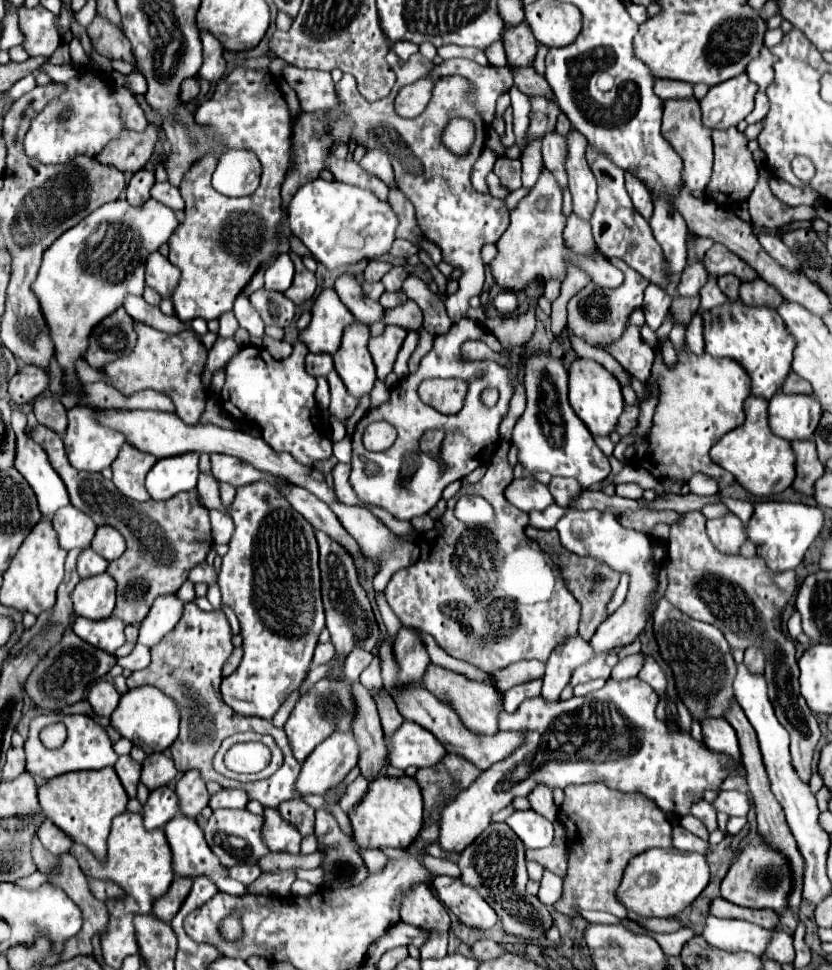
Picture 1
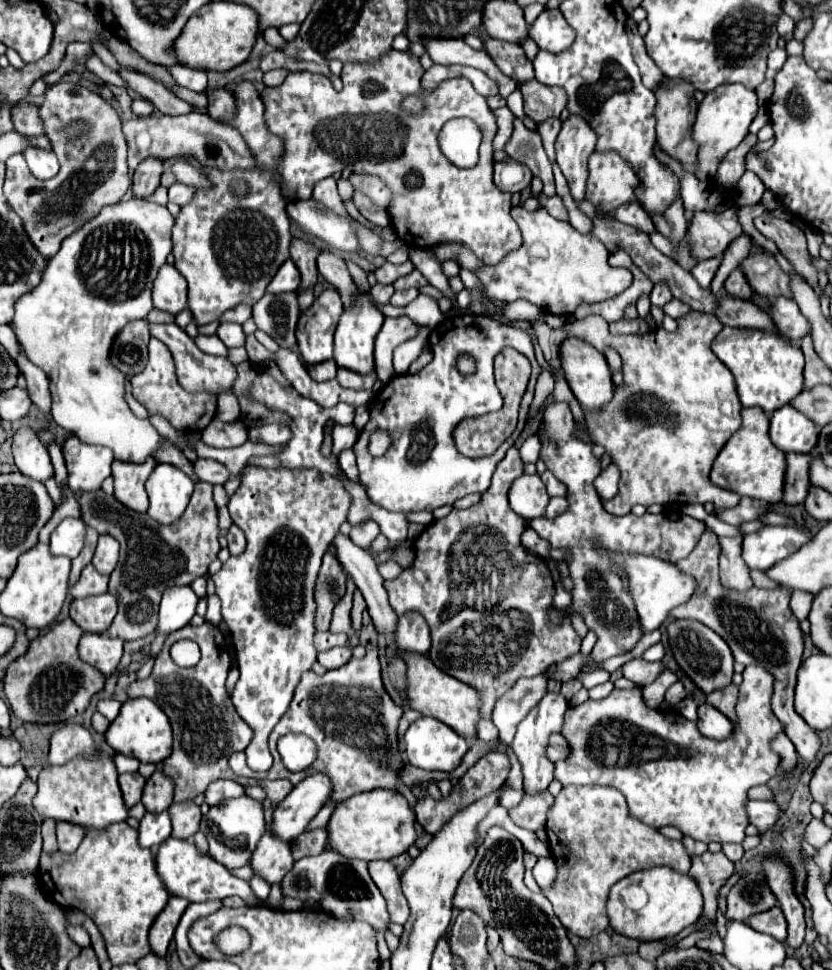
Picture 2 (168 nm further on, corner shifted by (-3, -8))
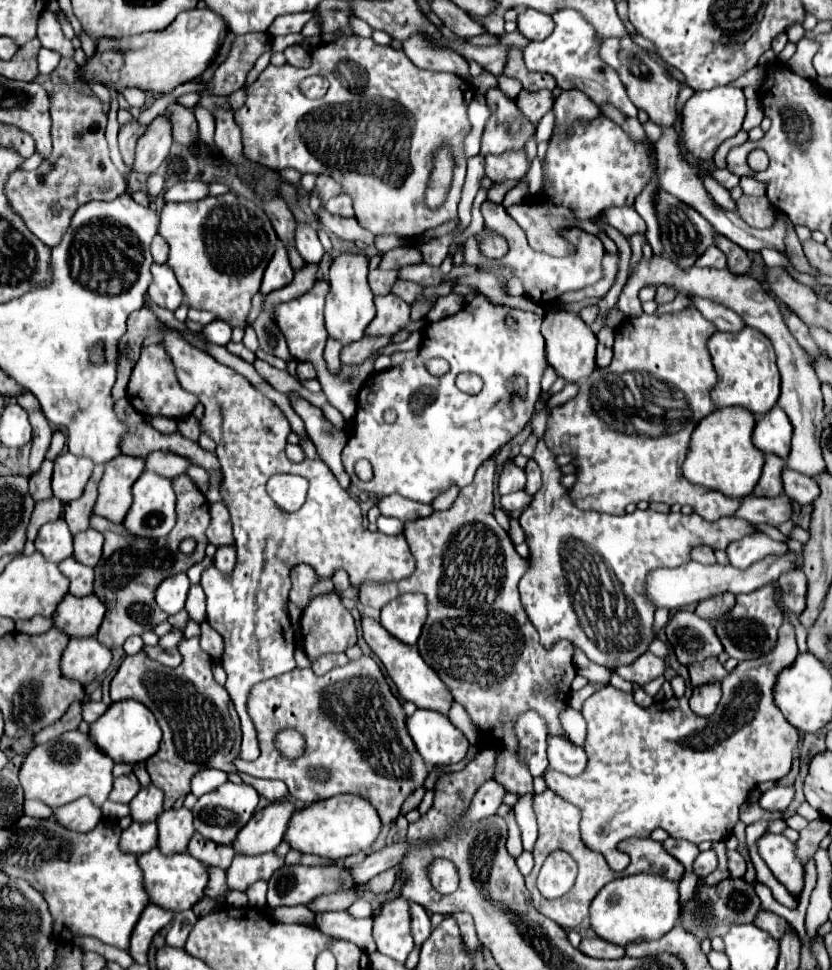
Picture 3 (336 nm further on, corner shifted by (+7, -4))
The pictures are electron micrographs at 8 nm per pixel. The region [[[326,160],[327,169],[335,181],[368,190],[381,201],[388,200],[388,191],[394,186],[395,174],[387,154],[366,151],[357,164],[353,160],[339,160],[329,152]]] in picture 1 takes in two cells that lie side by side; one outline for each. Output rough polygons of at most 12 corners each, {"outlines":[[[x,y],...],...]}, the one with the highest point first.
{"outlines":[[[366,151],[359,163],[392,189],[395,174],[387,154]],[[327,153],[335,181],[388,200],[388,186],[367,174],[360,163]]]}

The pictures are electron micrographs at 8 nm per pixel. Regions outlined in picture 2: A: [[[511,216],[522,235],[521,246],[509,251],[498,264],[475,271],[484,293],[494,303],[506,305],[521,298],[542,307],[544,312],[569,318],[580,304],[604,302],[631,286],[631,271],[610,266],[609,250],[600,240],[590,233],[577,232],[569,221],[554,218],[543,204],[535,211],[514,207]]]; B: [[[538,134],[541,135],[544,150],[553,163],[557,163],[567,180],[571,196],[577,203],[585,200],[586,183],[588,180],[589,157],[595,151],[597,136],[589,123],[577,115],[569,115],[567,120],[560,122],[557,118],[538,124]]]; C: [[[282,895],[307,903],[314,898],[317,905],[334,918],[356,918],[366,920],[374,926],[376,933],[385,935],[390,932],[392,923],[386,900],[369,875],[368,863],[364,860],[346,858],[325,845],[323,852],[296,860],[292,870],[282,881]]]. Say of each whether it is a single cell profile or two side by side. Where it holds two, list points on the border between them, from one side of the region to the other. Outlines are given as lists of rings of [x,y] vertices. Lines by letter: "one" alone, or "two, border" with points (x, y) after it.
A: one
B: two, border (562, 123), (554, 141), (556, 161)
C: one

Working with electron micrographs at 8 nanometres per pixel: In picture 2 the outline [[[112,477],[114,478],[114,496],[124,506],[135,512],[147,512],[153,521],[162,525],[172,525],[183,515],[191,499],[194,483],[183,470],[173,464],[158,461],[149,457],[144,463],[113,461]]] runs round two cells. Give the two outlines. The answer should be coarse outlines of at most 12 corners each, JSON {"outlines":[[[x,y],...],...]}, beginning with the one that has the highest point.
{"outlines":[[[113,461],[114,496],[135,512],[148,510],[145,482],[158,461]],[[157,463],[145,482],[149,517],[172,525],[194,483],[173,464]]]}

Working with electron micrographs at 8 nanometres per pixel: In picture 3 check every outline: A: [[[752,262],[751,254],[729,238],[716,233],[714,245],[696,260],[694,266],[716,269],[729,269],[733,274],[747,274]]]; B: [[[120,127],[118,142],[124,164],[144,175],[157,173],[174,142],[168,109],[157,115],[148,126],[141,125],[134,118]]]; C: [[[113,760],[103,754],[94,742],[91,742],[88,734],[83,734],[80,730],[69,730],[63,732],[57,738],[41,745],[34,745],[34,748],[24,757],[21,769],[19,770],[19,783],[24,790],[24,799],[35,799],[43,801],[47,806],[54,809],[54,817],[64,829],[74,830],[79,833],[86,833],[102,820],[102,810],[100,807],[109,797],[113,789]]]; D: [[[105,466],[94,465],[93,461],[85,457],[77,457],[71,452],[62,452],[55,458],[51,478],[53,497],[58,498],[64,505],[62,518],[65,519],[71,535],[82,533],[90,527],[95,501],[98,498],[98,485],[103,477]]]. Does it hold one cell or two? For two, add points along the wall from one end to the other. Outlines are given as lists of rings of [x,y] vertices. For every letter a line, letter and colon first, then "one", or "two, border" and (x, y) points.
A: two, border (713, 245), (716, 245), (725, 255), (726, 267)
B: two, border (148, 127), (138, 137), (135, 144), (133, 169)
C: two, border (99, 807), (87, 796), (81, 796), (59, 806), (55, 810)
D: two, border (94, 465), (82, 493), (76, 499), (63, 504)

